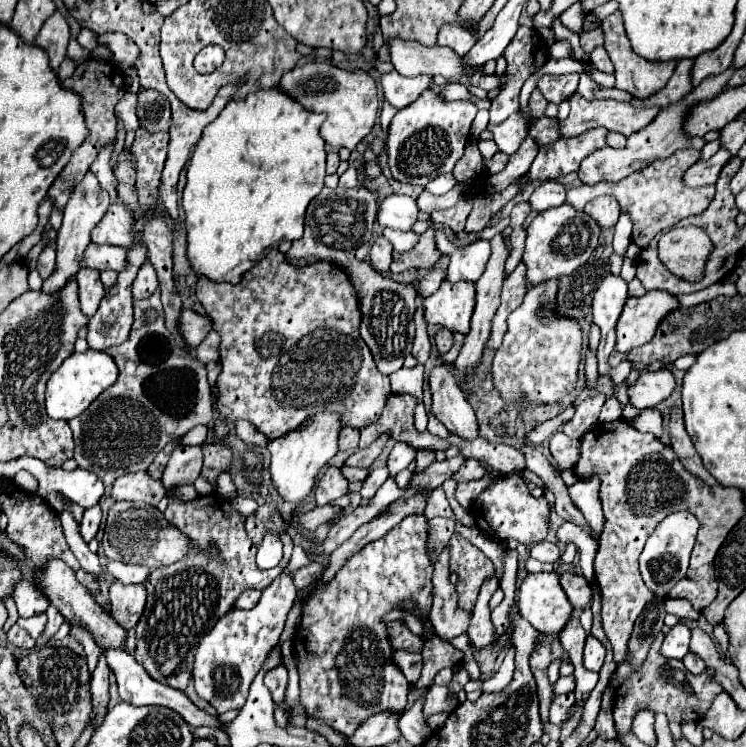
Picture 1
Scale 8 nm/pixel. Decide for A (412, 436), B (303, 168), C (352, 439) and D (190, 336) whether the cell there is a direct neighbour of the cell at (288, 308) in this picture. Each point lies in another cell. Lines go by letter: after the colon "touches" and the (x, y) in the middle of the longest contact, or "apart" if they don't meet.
A: touches (379, 415)
B: touches (241, 275)
C: touches (351, 426)
D: touches (210, 319)

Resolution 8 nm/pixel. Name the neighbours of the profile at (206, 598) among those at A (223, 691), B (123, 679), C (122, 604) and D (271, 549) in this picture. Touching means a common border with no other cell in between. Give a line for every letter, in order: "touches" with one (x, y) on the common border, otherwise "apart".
A: touches (203, 637)
B: touches (152, 677)
C: touches (144, 605)
D: touches (280, 561)

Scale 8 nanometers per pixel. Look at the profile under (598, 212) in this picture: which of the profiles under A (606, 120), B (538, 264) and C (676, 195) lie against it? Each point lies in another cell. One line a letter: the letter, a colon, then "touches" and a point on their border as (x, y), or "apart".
A: apart
B: touches (593, 218)
C: touches (605, 194)

